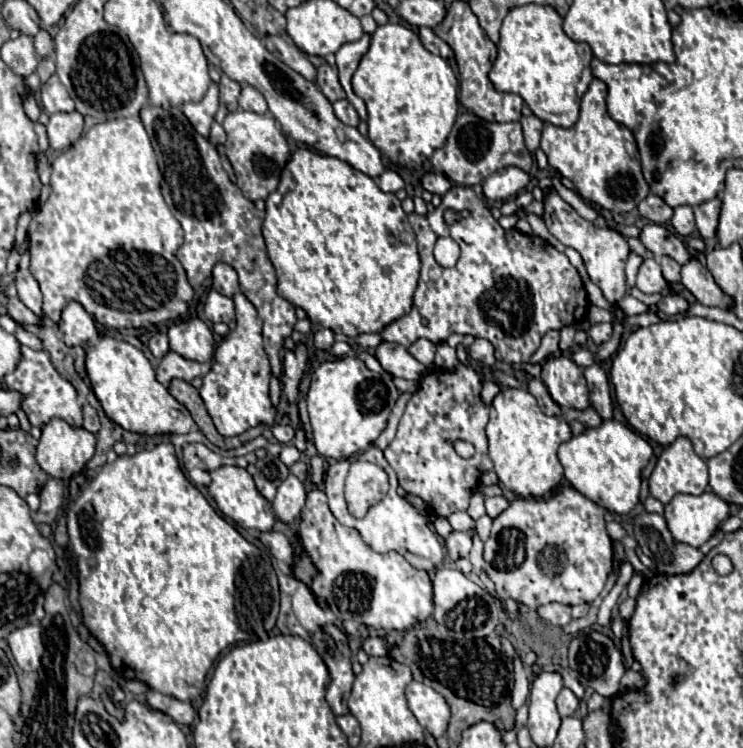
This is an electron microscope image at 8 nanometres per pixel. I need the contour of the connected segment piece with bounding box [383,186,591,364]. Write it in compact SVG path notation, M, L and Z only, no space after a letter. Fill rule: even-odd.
M451 186L451 190L443 196L443 202L439 208L435 208L427 216L417 216L413 212L409 216L409 222L417 234L419 256L421 256L421 278L419 278L419 288L415 292L411 314L403 316L403 320L397 320L395 324L389 324L383 330L383 338L387 342L395 342L407 348L415 340L427 338L439 344L439 342L445 342L453 332L457 332L463 336L471 334L475 338L489 340L495 348L495 358L499 362L507 362L507 364L529 362L531 354L539 348L541 338L549 330L561 330L565 326L575 324L587 314L591 306L581 276L577 274L577 270L571 266L569 258L563 252L555 250L549 242L545 242L539 236L527 236L519 232L517 228L503 230L499 222L491 216L489 208L485 208L485 204L475 196L471 188ZM445 210L455 210L455 212L469 210L471 212L467 218L461 218L449 226L449 236L461 246L461 256L453 268L443 268L433 258L433 246L437 238L447 234L447 226L443 218Z

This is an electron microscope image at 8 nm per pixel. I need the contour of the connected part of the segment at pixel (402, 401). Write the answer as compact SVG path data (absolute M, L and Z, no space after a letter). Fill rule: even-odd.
M402 393L398 398L393 410L391 411L390 417L388 419L387 427L380 434L379 438L373 443L377 448L384 450L393 440L396 434L397 426L399 420L404 412L404 407L410 400L412 394ZM407 397L407 398L406 398Z

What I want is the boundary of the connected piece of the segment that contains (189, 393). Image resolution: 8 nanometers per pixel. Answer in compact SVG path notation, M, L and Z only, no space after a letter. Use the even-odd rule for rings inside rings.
M171 380L169 392L171 392L171 396L173 396L177 402L181 402L181 404L189 410L189 414L191 414L191 418L195 420L195 424L199 426L199 430L201 430L215 446L225 448L225 440L223 440L223 436L219 436L219 432L215 430L213 420L211 420L211 416L207 414L207 408L205 408L199 392L197 392L189 382L185 382L185 380Z

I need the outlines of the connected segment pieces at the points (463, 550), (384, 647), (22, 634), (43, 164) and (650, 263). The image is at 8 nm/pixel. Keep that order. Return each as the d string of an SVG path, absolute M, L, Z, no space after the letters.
M451 532L451 536L445 540L445 548L453 562L459 558L467 558L471 550L471 538L465 532Z
M369 636L363 642L363 650L369 656L385 656L389 652L389 642L387 642L385 636Z
M27 624L23 628L17 628L7 638L9 648L13 652L15 662L21 670L31 672L37 670L43 656L43 640L41 640L41 626L39 624Z
M45 153L38 156L37 169L42 184L48 184L50 181L51 166L47 161Z
M653 258L643 260L639 274L637 274L637 288L645 294L655 294L661 292L667 286L665 278L661 276L661 268Z

